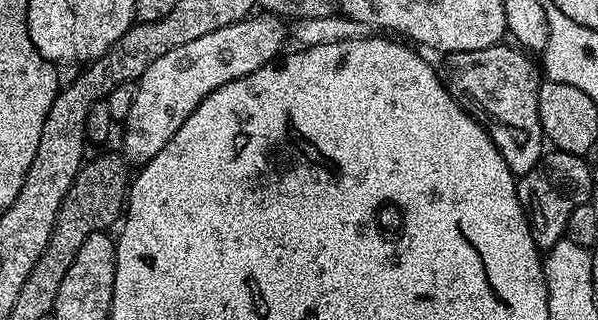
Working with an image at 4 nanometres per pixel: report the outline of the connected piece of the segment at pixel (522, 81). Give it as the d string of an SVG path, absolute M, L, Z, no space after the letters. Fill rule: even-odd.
M500 43L477 51L448 53L442 58L443 69L441 65L443 84L456 98L462 99L463 108L490 135L497 151L501 151L501 159L505 159L516 178L533 171L545 152L545 138L538 115L541 69L530 59L522 48Z

